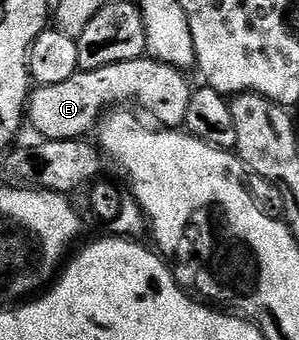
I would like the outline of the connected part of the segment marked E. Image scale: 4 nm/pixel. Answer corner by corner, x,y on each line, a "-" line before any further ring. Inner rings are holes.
142,57
135,61
119,61
119,65
107,65
103,69
83,71
78,69
67,81
59,85
38,86
29,96
27,104
27,123
38,131
42,140
46,139
85,139
91,128
110,109
118,105
133,105
137,102
145,111
150,111
165,129
177,129
184,124
187,117
187,105
191,102
194,88
185,80
186,72
179,67
172,67
152,57

